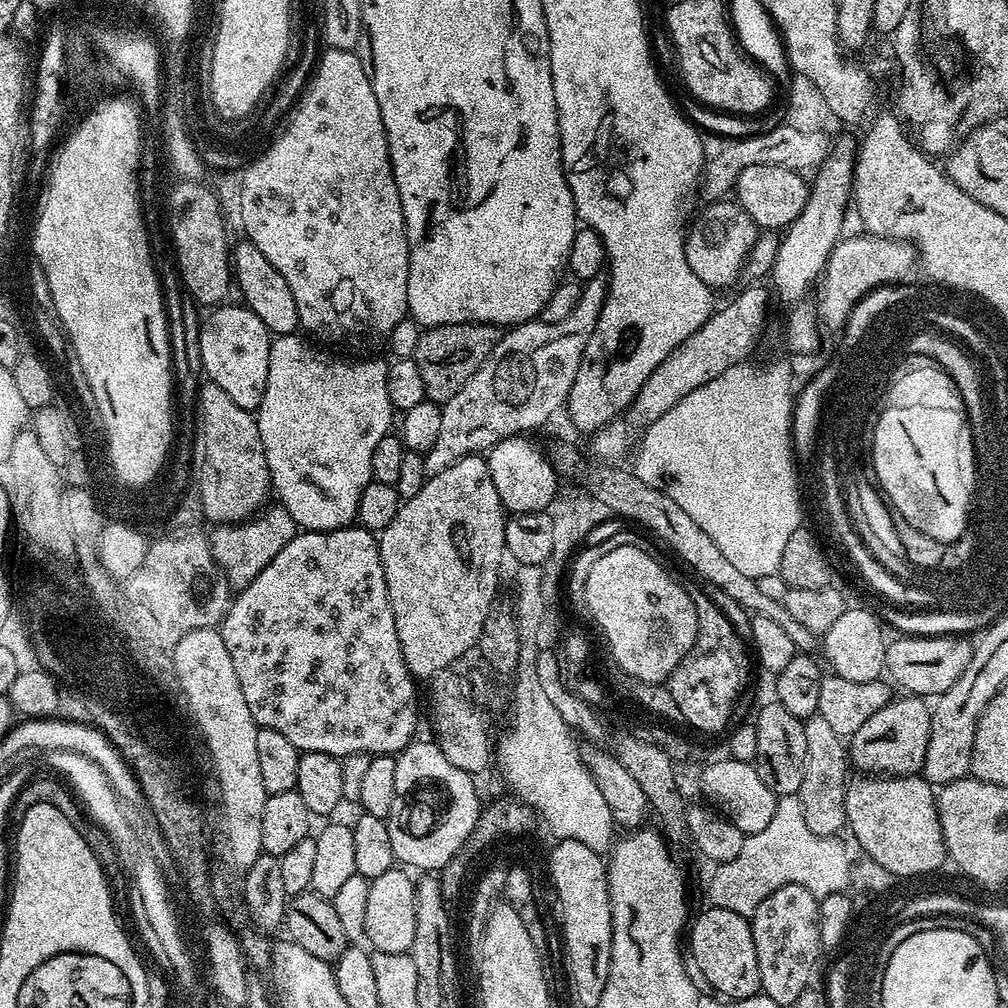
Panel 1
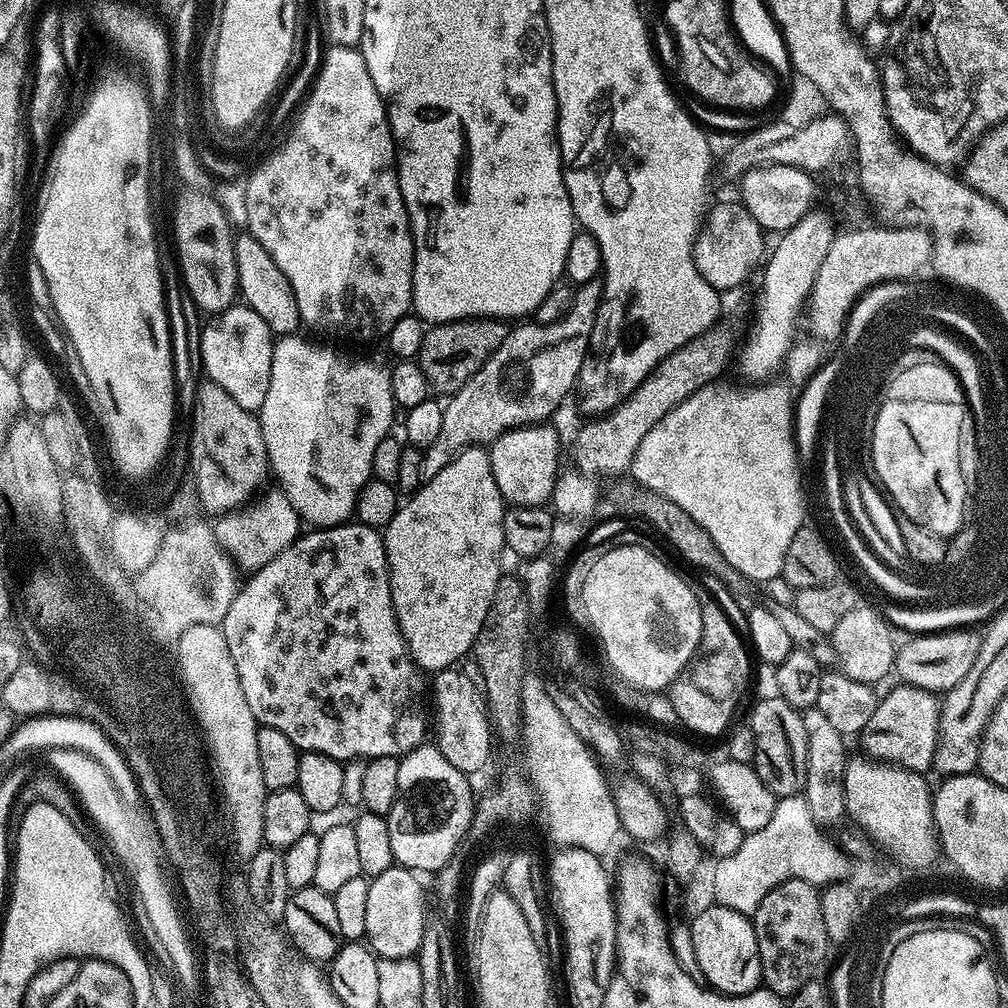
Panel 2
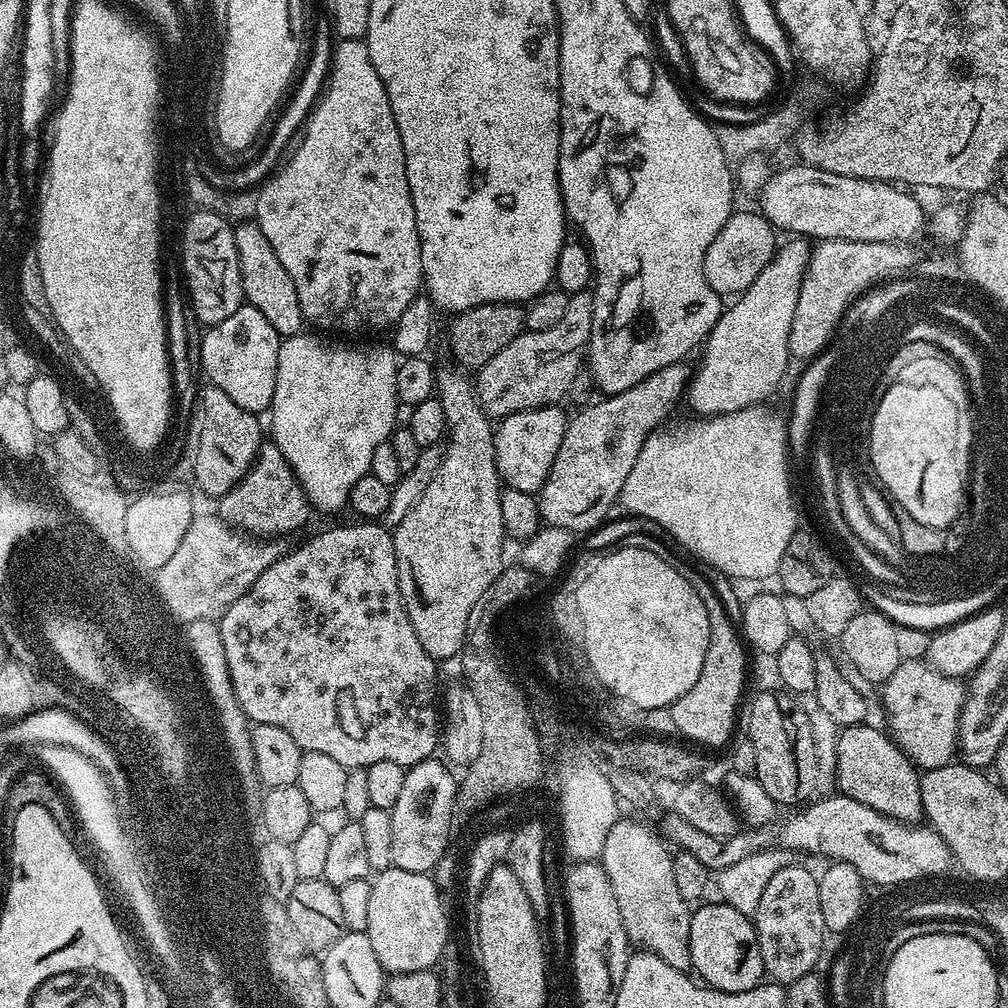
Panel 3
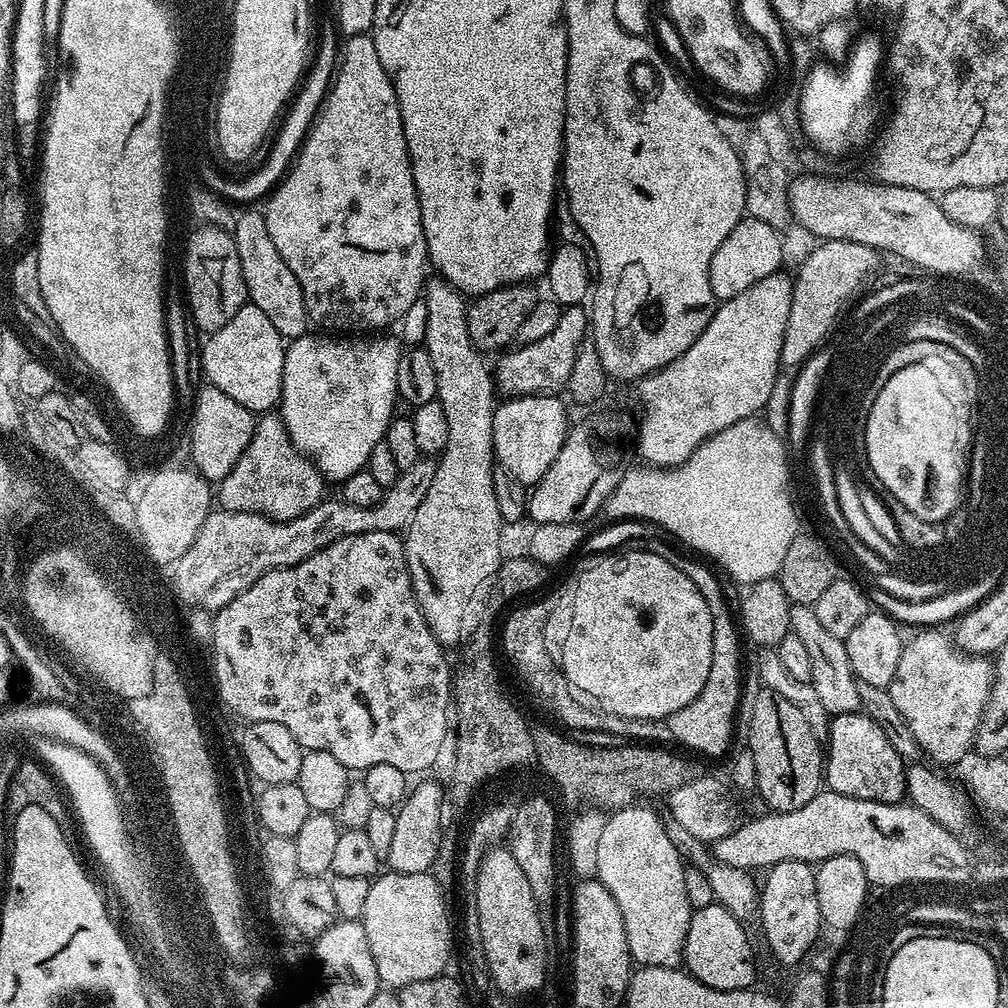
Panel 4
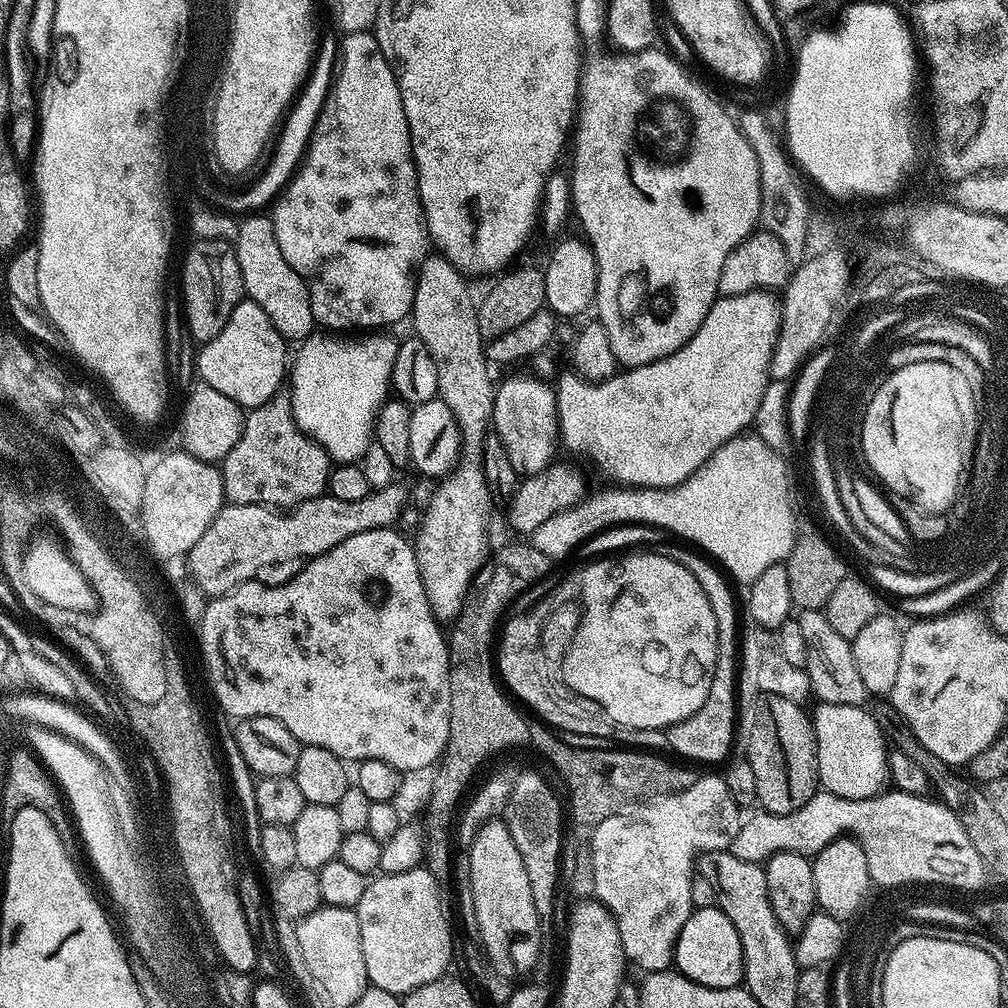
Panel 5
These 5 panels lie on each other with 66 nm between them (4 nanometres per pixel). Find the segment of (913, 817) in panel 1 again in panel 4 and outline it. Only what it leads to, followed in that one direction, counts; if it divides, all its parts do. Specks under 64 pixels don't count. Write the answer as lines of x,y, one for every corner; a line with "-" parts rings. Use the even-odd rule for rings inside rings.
862,711
831,717
823,779
829,789
851,798
898,804
905,799
908,791
904,781
905,771
906,762
895,752
882,726

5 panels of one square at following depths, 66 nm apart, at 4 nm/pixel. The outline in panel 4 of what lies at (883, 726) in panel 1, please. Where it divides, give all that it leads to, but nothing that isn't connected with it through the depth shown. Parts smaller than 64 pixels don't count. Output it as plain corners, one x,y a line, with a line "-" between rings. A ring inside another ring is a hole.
942,630
917,631
920,633
905,643
902,658
898,658
898,670
887,690
923,755
929,761
951,766
962,755
973,751
978,722
992,689
994,664
991,659
960,651
949,633
947,636
938,631

